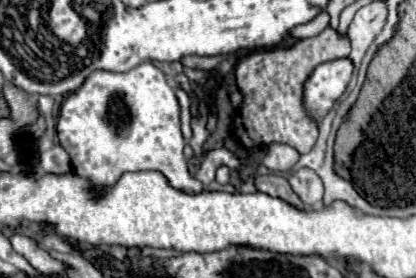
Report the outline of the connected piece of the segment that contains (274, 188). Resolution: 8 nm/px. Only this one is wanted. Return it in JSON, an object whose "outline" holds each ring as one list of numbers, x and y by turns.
{"outline":[[274,173,260,175,256,179,256,187,262,193,270,193,270,197,282,197,282,201,290,201,290,205,294,205,296,209,304,209,304,203,298,199,298,195,292,191,290,183,282,175,274,175]]}

